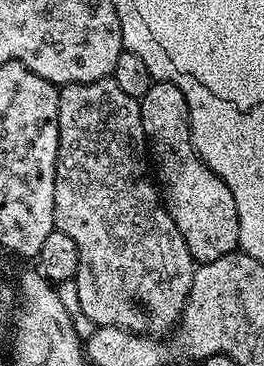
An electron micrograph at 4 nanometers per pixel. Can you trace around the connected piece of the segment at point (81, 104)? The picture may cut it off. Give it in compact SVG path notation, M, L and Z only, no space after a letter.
M111 77L99 79L93 83L66 83L59 88L58 101L58 157L56 158L56 180L54 181L54 217L55 230L66 233L71 237L74 245L78 245L78 273L75 281L78 289L78 300L81 311L96 323L97 327L121 327L132 331L136 335L151 335L164 337L179 324L180 315L184 312L184 303L188 300L192 278L196 272L197 264L192 258L190 249L186 249L186 241L182 241L182 233L178 233L178 225L170 217L164 207L164 200L154 182L153 172L150 170L150 152L148 140L144 138L142 129L142 113L140 101L129 97Z

